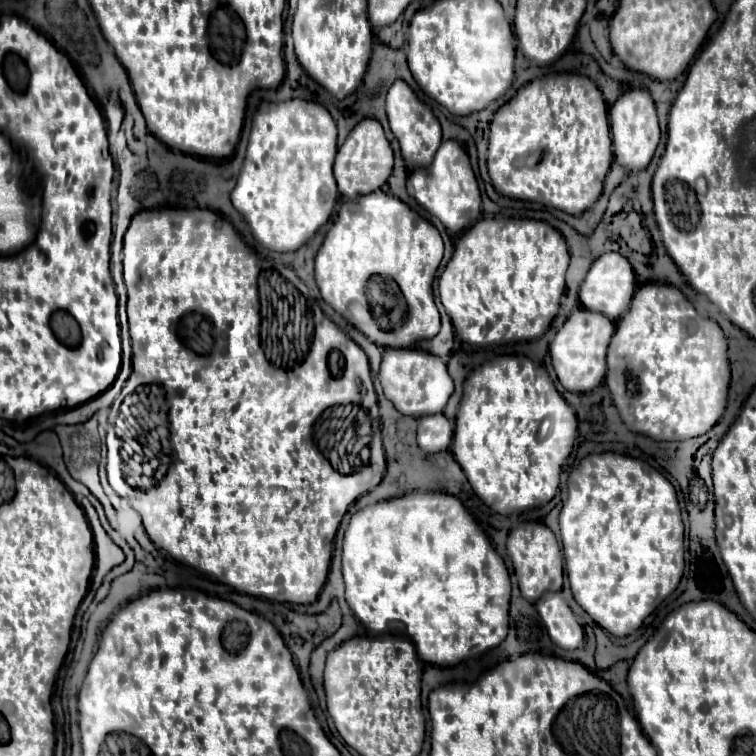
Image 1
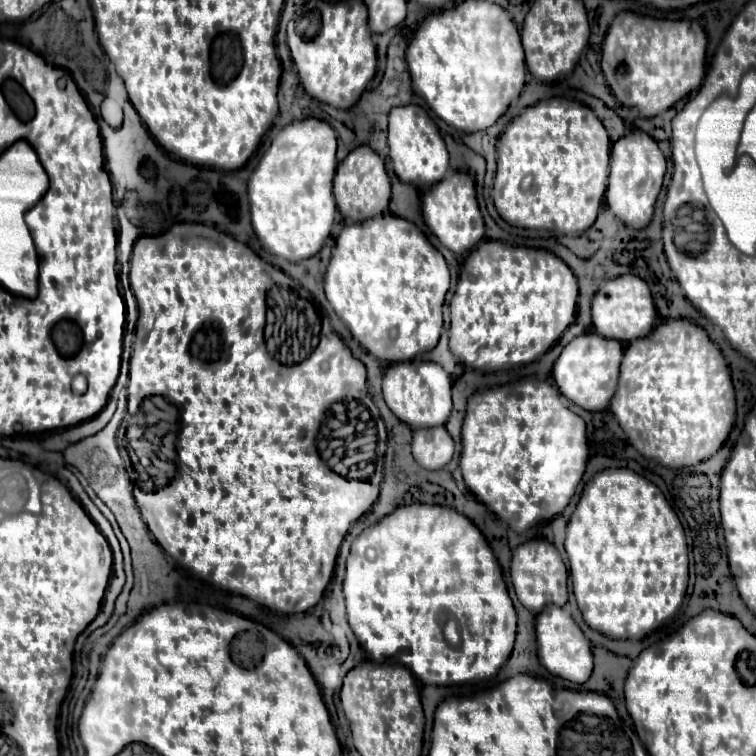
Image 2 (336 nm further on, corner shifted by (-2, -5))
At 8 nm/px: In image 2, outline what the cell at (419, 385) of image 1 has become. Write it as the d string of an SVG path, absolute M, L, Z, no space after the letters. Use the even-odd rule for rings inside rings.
M406 361L406 363L392 363L388 367L382 381L382 393L390 411L412 429L438 427L448 421L448 415L453 408L452 384L452 377L438 363Z

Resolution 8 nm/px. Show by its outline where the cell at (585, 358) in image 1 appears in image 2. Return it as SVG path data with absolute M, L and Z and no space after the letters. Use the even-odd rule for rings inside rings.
M584 333L574 337L560 353L554 363L552 375L562 395L588 411L602 411L608 407L618 383L618 369L622 361L622 343L616 339L606 339L598 333Z

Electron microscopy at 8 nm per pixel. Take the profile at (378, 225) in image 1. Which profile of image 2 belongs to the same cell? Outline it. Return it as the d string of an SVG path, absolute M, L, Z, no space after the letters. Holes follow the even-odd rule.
M392 213L370 217L362 223L346 225L336 237L330 265L324 275L324 291L340 321L350 329L360 345L382 361L410 361L418 353L436 347L442 333L442 303L450 287L446 259L428 237L410 221Z

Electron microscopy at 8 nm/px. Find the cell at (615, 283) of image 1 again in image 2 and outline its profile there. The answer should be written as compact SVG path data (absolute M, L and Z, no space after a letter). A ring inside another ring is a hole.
M630 273L602 281L598 293L592 299L592 323L598 335L620 339L622 343L648 335L656 323L656 307L646 281Z

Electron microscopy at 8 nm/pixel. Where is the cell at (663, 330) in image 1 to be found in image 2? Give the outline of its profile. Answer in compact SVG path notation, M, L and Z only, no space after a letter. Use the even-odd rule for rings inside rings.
M666 319L646 337L640 337L626 347L610 409L624 429L628 441L644 457L654 459L664 467L680 469L710 459L722 447L734 423L736 399L724 357L710 341L706 331L688 319Z

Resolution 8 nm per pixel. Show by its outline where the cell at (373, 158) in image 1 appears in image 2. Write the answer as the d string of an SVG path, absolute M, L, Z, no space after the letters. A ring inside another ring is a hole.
M360 145L354 151L350 151L348 157L336 169L334 197L336 197L336 205L338 205L344 221L348 221L348 223L358 223L360 219L370 219L372 215L378 215L384 209L388 209L390 191L392 191L392 185L386 175L384 161L370 145Z

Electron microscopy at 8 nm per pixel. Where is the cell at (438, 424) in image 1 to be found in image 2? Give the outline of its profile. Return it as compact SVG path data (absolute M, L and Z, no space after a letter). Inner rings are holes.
M446 427L416 429L412 441L412 455L424 469L442 469L454 453L454 441Z

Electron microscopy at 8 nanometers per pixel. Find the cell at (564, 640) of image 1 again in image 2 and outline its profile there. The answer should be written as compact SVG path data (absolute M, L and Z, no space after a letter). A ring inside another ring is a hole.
M558 605L544 607L544 611L536 617L536 637L538 637L540 663L552 675L568 679L572 683L584 683L590 677L590 673L592 673L590 643L566 609L562 609Z

